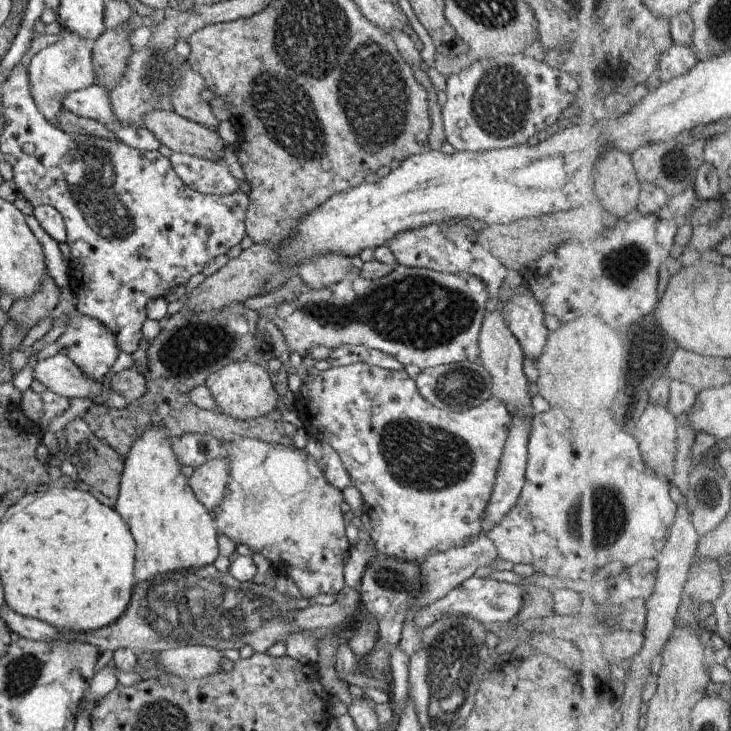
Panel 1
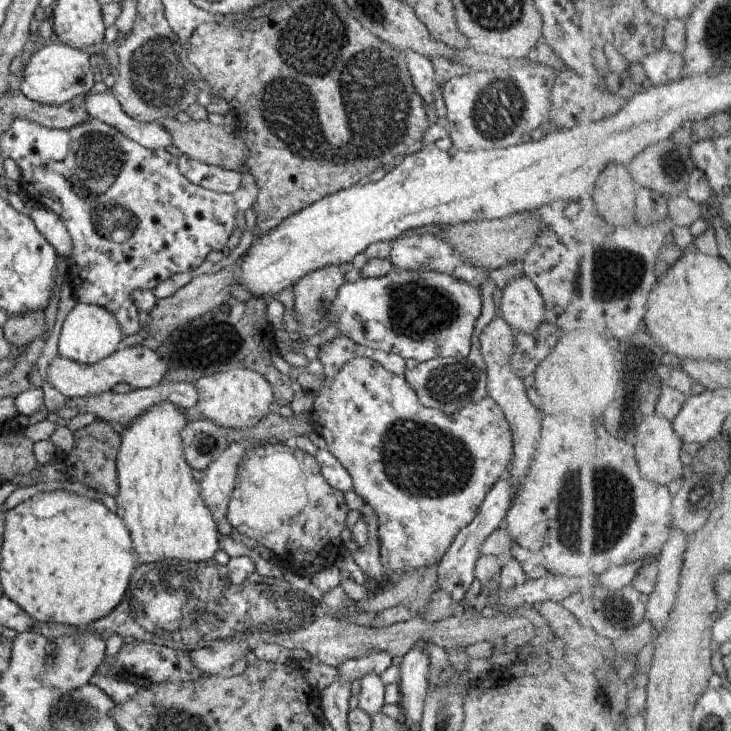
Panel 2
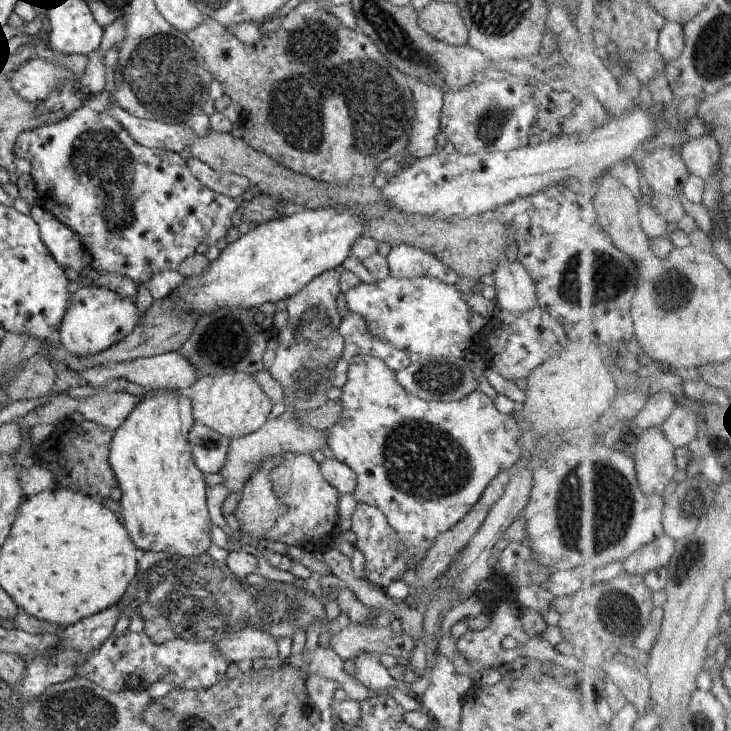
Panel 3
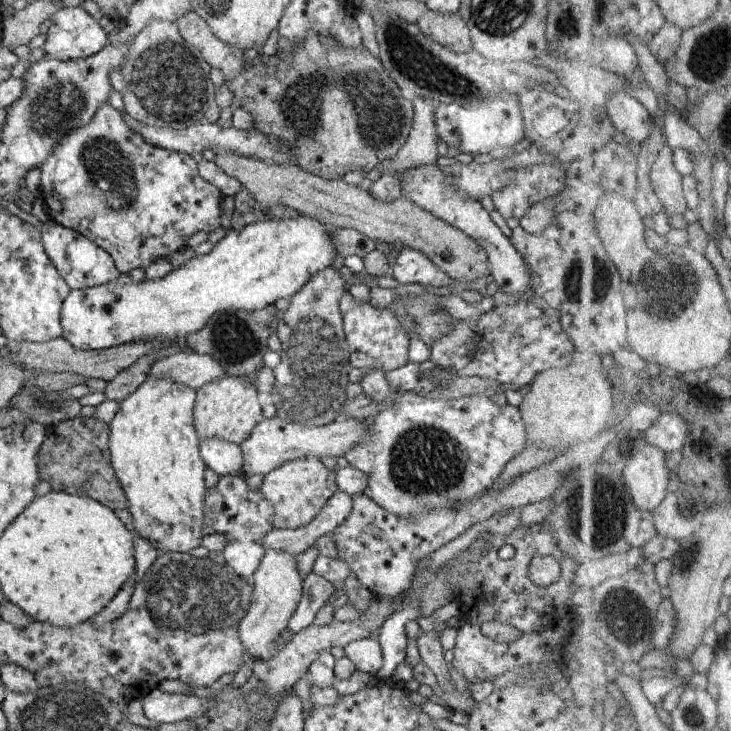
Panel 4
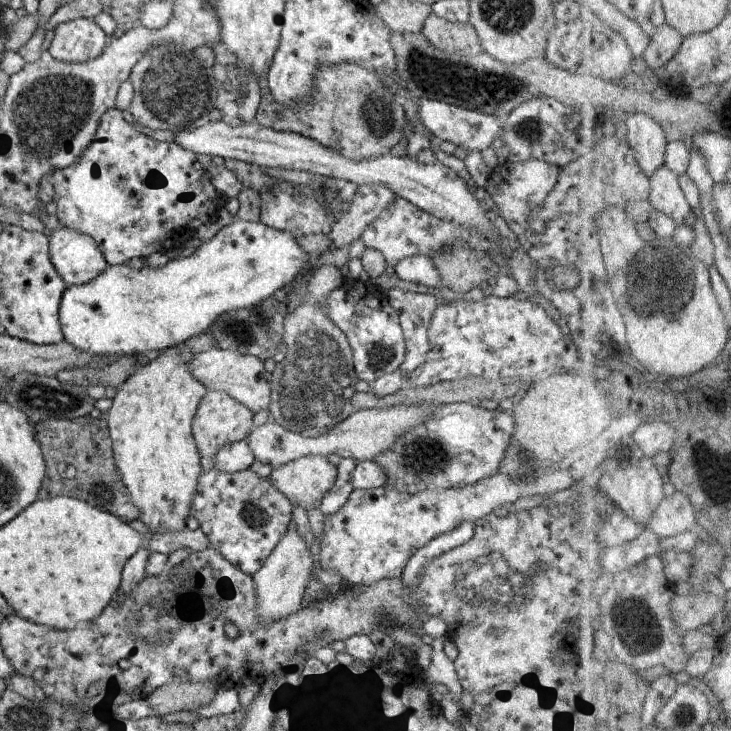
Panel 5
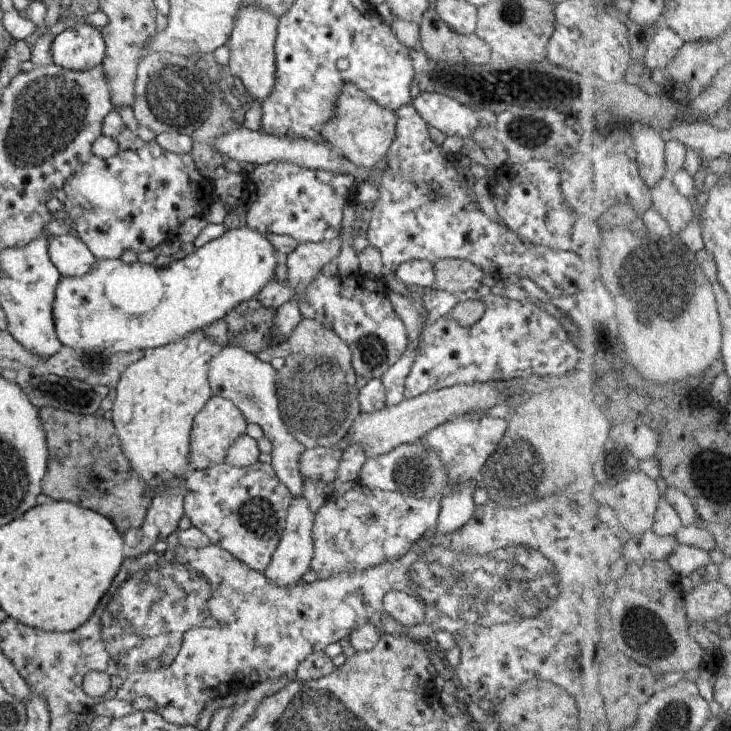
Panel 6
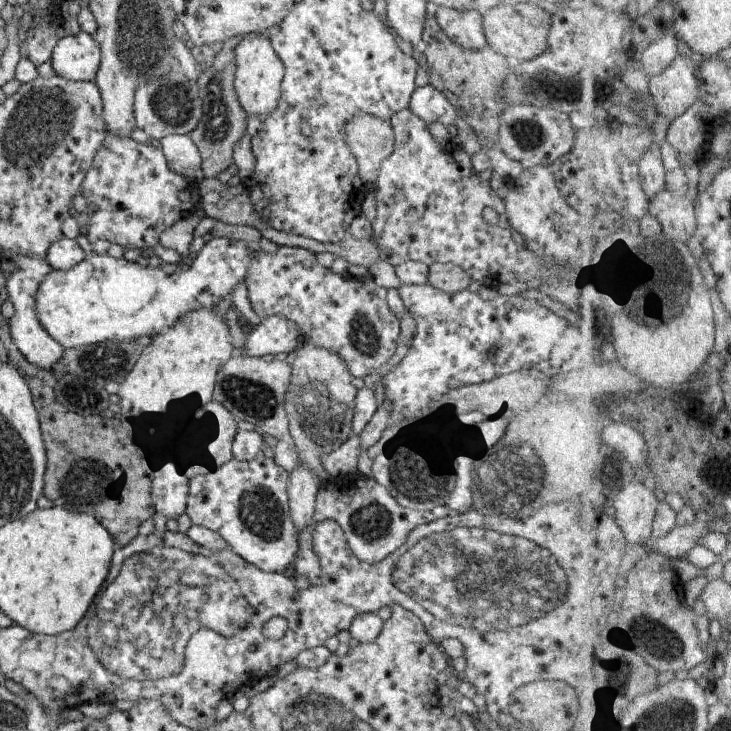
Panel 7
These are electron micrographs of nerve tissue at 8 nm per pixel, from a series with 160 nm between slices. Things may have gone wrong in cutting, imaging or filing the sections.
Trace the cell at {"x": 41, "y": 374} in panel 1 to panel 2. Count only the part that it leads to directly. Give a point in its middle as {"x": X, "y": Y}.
{"x": 141, "y": 367}

